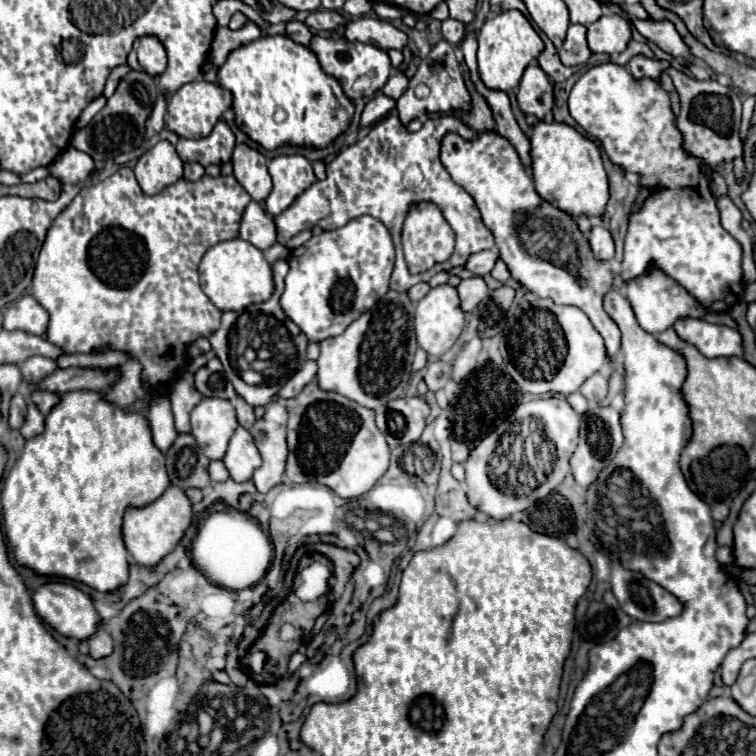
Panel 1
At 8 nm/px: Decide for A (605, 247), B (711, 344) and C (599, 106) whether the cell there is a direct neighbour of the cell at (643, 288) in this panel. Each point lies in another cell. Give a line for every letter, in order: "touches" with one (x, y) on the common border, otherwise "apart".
A: apart
B: touches (688, 317)
C: touches (675, 281)

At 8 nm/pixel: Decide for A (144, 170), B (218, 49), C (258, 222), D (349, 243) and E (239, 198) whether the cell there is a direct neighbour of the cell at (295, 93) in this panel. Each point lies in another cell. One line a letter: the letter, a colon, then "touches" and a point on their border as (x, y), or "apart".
A: apart
B: touches (239, 47)
C: apart
D: apart
E: apart

